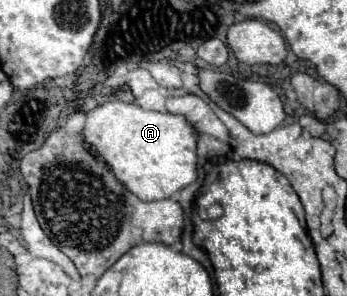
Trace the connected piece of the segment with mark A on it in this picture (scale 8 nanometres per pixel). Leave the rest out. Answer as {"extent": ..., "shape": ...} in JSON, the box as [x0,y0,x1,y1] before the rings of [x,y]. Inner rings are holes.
{"extent":[83,100,199,202],"shape":[[[111,100],[89,112],[83,138],[105,160],[117,180],[145,202],[171,198],[197,180],[199,130],[181,114],[155,112],[135,102]]]}

